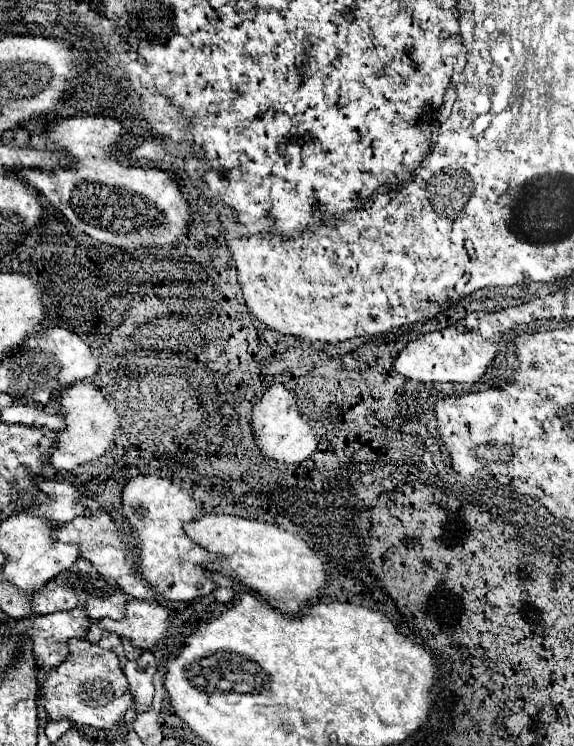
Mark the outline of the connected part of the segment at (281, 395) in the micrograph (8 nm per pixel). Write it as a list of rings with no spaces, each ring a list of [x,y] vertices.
[[[272,385],[264,395],[252,407],[252,415],[250,415],[254,441],[260,449],[260,453],[266,459],[274,459],[280,463],[300,463],[300,461],[310,459],[310,455],[316,451],[318,437],[306,423],[304,415],[298,413],[298,403],[296,403],[296,397],[292,395],[292,391],[288,391],[282,385]]]

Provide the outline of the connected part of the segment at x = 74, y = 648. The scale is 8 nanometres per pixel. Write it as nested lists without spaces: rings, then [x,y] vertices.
[[[84,639],[68,641],[68,659],[54,667],[38,687],[38,701],[42,703],[42,699],[48,721],[68,719],[74,725],[90,725],[96,729],[114,727],[134,705],[118,655],[104,651],[98,645],[90,645]]]

